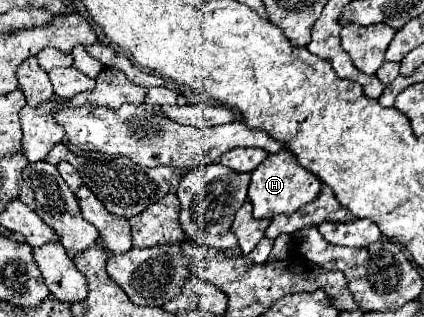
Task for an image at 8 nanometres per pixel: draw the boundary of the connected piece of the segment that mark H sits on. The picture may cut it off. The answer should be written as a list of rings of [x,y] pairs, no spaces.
[[[281,150],[277,154],[271,154],[253,174],[249,182],[249,198],[253,204],[253,216],[257,220],[271,220],[279,214],[293,214],[301,206],[313,202],[321,194],[321,182],[311,174],[309,170],[303,170],[299,166],[297,158],[289,150]]]

